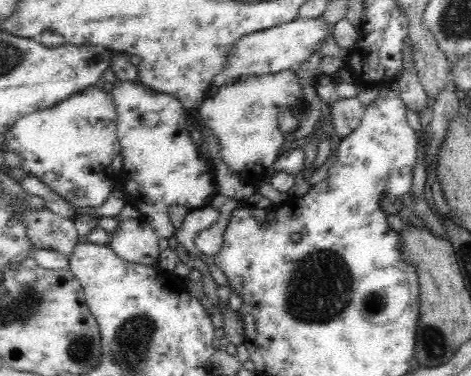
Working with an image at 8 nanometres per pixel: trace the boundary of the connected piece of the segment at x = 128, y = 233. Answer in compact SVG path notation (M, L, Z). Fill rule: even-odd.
M141 218L127 219L112 235L110 246L129 263L157 266L160 254L158 241L155 230Z

